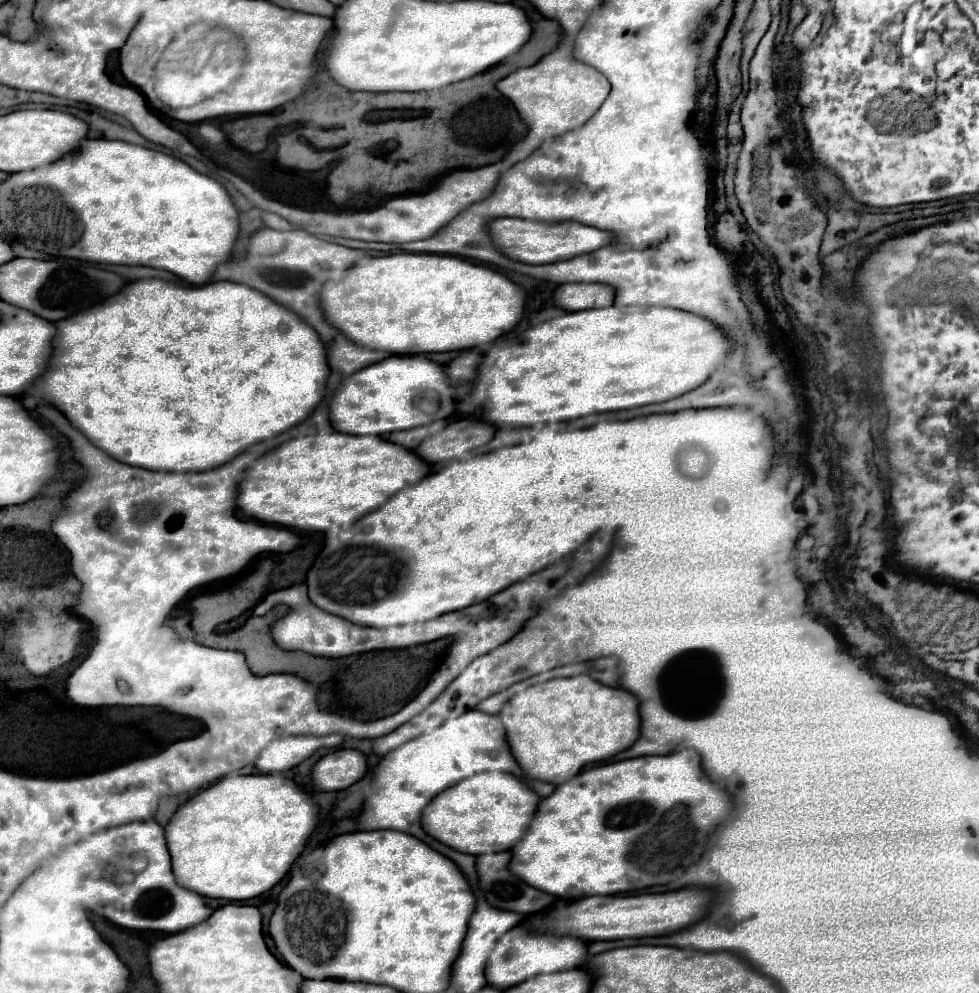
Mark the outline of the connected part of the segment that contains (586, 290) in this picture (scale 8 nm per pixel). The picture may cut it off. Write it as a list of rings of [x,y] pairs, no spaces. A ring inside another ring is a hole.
[[[564,284],[554,292],[554,304],[566,312],[612,306],[614,290],[606,284]]]

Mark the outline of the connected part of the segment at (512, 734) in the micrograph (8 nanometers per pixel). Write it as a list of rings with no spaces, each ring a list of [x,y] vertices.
[[[590,676],[554,678],[514,694],[500,710],[506,740],[520,768],[534,780],[562,784],[584,766],[630,748],[640,734],[636,698],[620,688],[604,686]]]

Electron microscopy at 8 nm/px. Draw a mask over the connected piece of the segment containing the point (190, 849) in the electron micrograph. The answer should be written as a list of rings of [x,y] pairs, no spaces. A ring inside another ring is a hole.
[[[280,774],[226,776],[214,786],[192,796],[168,822],[166,844],[172,856],[172,872],[176,882],[192,892],[224,900],[250,900],[268,892],[288,874],[292,862],[302,854],[316,824],[318,806],[292,780]]]

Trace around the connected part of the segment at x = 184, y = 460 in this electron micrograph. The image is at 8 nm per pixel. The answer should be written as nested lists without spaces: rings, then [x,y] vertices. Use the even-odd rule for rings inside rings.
[[[158,278],[134,280],[128,282],[120,292],[112,294],[108,300],[102,300],[92,308],[84,308],[84,312],[76,312],[76,316],[68,316],[68,320],[58,320],[54,324],[56,324],[56,336],[52,340],[52,360],[48,364],[48,372],[44,372],[44,376],[40,376],[40,380],[36,380],[36,384],[32,384],[32,388],[28,388],[28,392],[22,396],[24,408],[32,410],[40,402],[50,404],[68,418],[74,430],[84,434],[94,446],[108,452],[108,456],[124,464],[140,466],[148,470],[198,472],[198,470],[216,468],[232,460],[248,446],[272,438],[304,422],[312,414],[312,410],[320,404],[330,374],[326,362],[326,350],[322,342],[312,340],[312,344],[308,344],[308,324],[304,324],[300,316],[276,304],[266,294],[236,282],[212,282],[194,288],[194,286],[178,286],[174,282],[158,280]]]

